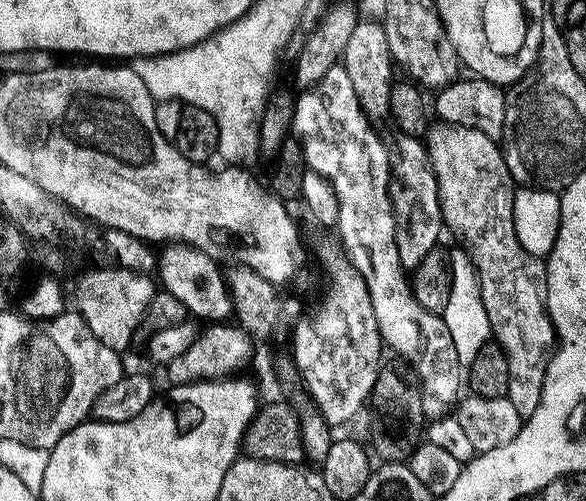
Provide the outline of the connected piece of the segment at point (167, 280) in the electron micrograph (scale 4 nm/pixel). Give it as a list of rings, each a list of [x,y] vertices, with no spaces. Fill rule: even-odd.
[[[169,243],[165,252],[160,256],[160,267],[158,270],[158,280],[162,283],[163,291],[174,294],[182,306],[197,321],[204,322],[224,322],[229,319],[228,315],[233,315],[234,305],[232,294],[228,291],[228,282],[225,273],[220,273],[217,261],[206,255],[202,250],[189,248],[187,244]]]

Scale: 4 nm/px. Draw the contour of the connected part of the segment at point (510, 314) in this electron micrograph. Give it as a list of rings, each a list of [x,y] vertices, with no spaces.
[[[438,127],[427,133],[426,147],[438,178],[444,226],[464,243],[461,244],[463,251],[472,259],[476,275],[480,277],[480,297],[482,306],[486,306],[486,318],[490,318],[492,336],[495,343],[502,346],[506,362],[510,362],[510,390],[506,399],[514,410],[518,410],[521,418],[527,418],[538,410],[542,402],[542,386],[546,382],[548,364],[558,344],[556,329],[548,317],[548,270],[541,257],[530,254],[530,250],[522,250],[522,242],[518,242],[514,234],[514,181],[505,153],[500,153],[497,141],[481,132],[479,127]]]

